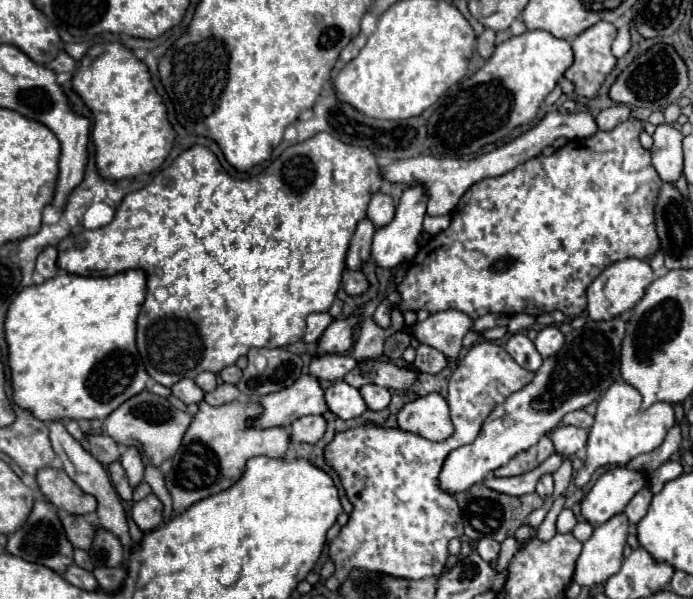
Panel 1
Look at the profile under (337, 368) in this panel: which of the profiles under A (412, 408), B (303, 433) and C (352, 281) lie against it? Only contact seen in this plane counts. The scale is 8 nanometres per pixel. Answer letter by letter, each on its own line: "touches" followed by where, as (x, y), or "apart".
A: apart
B: apart
C: apart

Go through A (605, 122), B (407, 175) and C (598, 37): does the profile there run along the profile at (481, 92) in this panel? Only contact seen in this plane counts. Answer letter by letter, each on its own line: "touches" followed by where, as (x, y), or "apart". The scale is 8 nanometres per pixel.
A: apart
B: touches (445, 156)
C: touches (573, 58)

